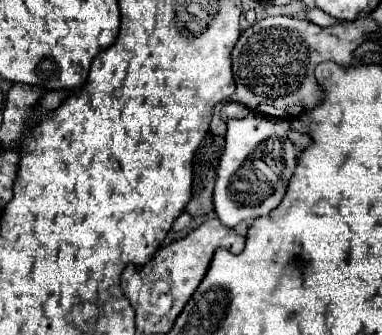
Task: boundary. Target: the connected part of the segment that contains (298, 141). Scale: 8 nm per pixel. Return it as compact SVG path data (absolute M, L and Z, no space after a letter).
M295 130L289 132L288 138L300 150L304 150L311 144L311 138L308 135Z

